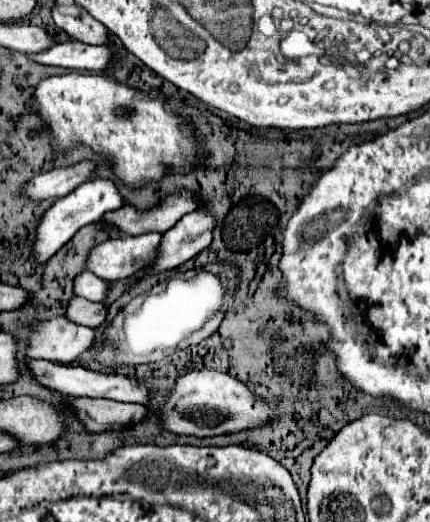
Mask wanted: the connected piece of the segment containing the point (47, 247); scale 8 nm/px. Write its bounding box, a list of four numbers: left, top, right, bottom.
[34,178,124,262]

